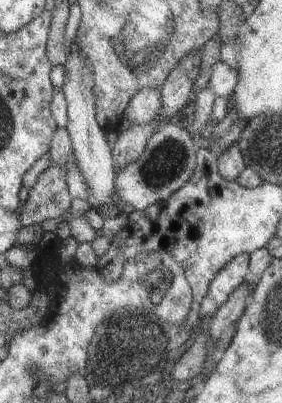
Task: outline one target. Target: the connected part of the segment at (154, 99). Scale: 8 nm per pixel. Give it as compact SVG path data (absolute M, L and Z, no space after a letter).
M160 84L155 88L140 89L131 98L123 116L133 124L146 124L153 120L162 106L160 89Z

